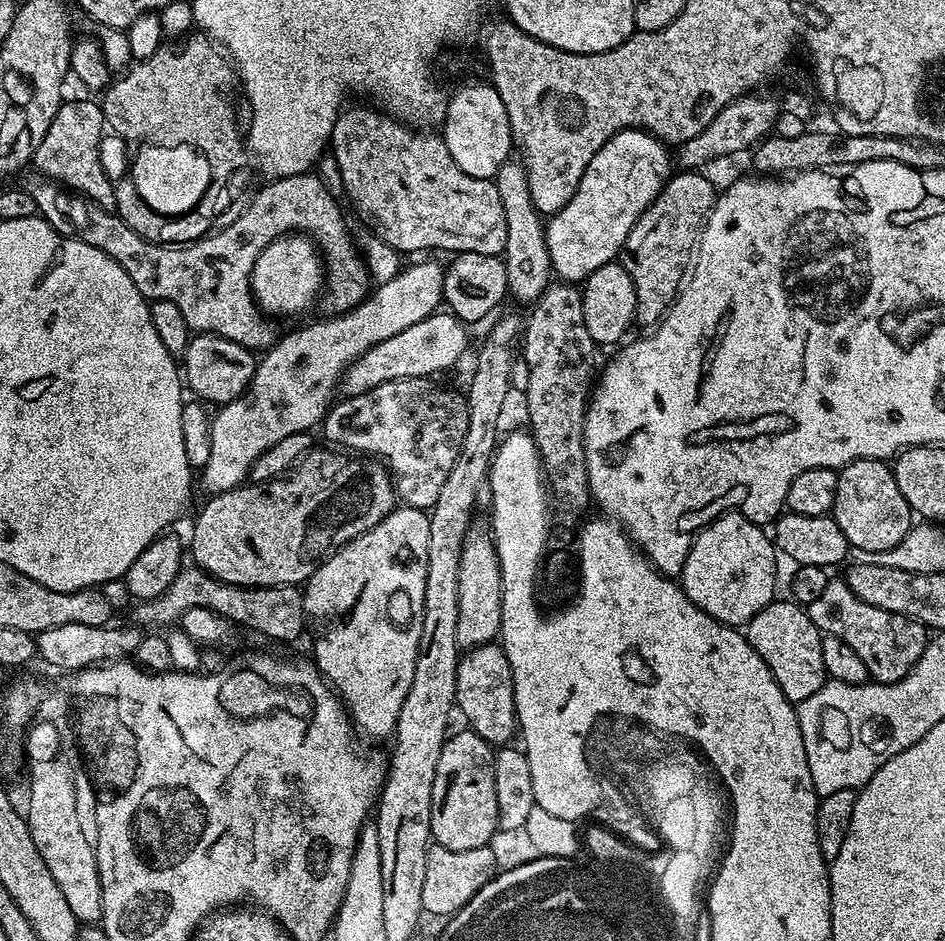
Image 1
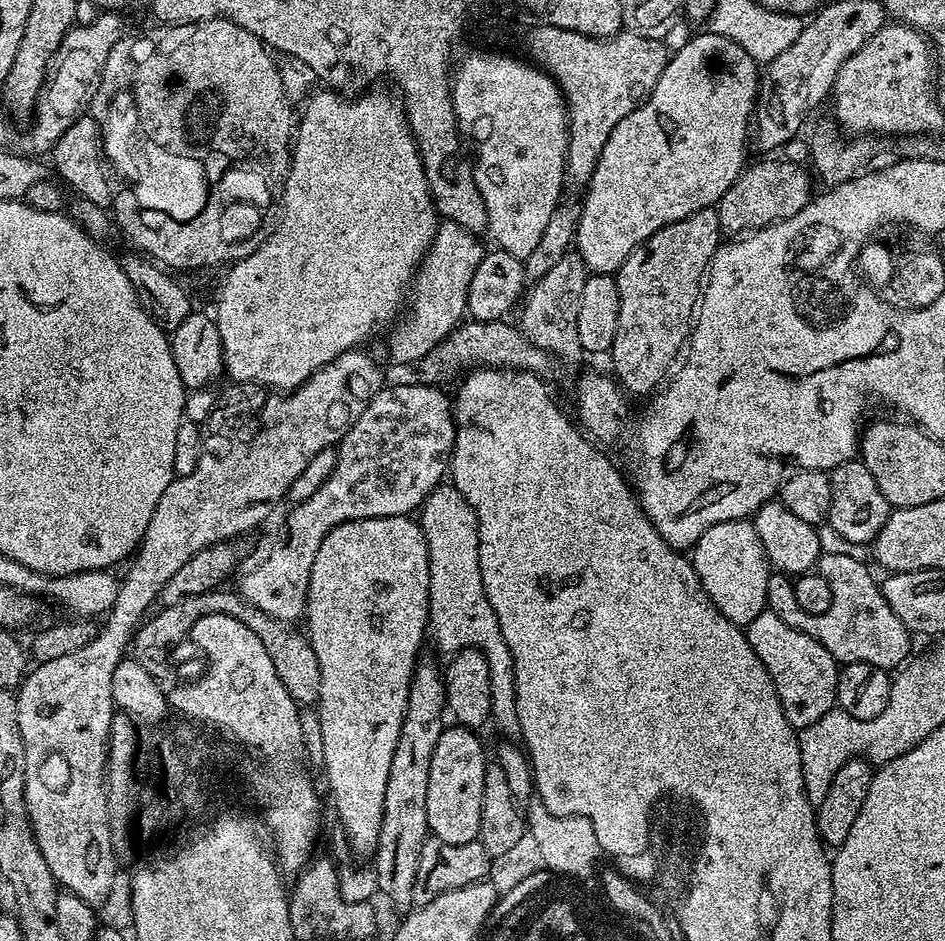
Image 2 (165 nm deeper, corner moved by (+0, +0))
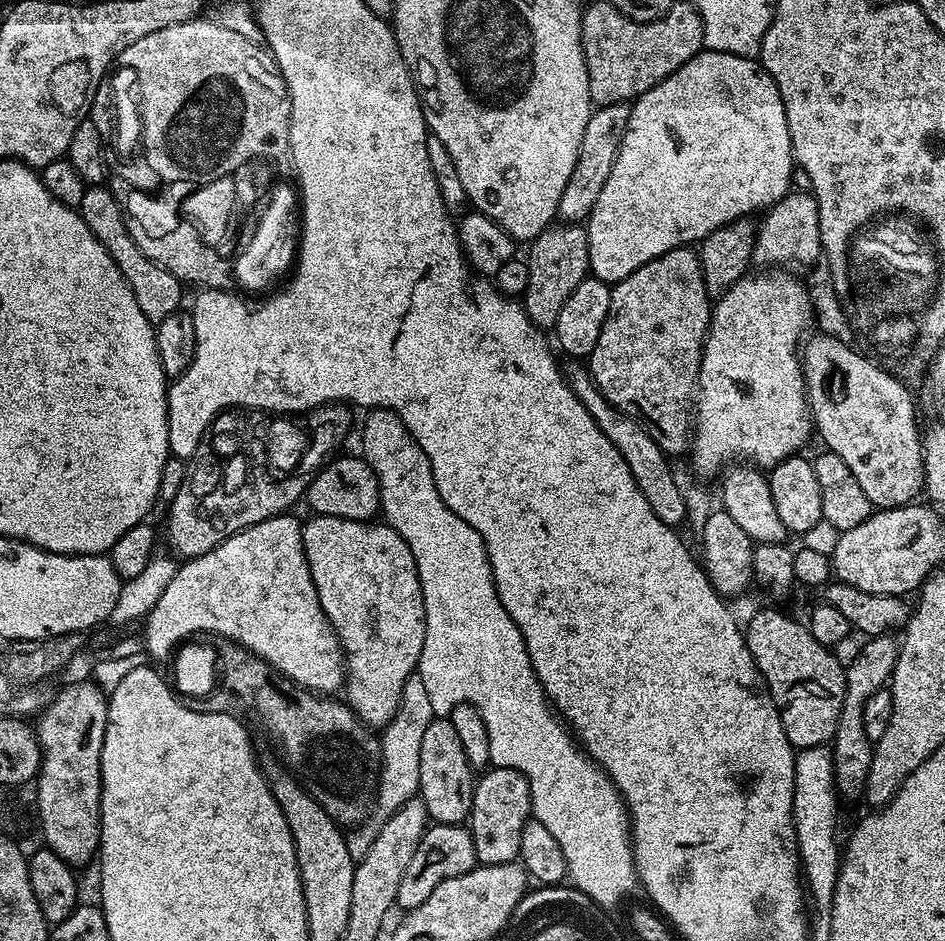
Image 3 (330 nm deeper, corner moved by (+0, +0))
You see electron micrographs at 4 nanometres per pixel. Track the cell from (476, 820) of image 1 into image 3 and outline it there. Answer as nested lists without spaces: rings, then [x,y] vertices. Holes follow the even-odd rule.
[[[435,718],[422,737],[419,799],[423,800],[429,817],[438,824],[464,824],[472,809],[474,769],[466,762],[462,741],[454,731],[451,719]]]

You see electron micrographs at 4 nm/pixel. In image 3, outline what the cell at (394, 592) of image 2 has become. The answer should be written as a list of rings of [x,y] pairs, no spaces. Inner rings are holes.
[[[313,515],[311,519],[308,521],[305,519],[302,524],[304,553],[306,554],[306,562],[310,566],[310,574],[314,578],[314,586],[318,590],[318,602],[322,602],[322,610],[326,614],[330,626],[334,626],[334,630],[338,634],[338,642],[344,651],[346,679],[343,691],[348,692],[346,703],[359,716],[363,724],[368,725],[373,730],[383,730],[398,710],[406,680],[417,671],[422,654],[422,642],[426,638],[426,610],[422,602],[422,586],[418,578],[418,566],[414,566],[414,554],[410,554],[410,546],[406,546],[406,538],[402,538],[402,534],[398,534],[398,530],[394,530],[383,522],[365,522],[363,520],[347,520],[337,516],[318,515]]]

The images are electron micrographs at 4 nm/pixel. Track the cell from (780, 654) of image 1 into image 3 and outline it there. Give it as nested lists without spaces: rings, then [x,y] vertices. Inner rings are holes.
[[[764,608],[756,612],[748,620],[748,628],[743,629],[744,640],[748,643],[750,654],[762,674],[768,687],[772,701],[780,712],[780,721],[786,730],[786,738],[790,738],[793,749],[818,748],[831,741],[834,730],[838,726],[838,718],[844,701],[844,673],[843,663],[832,657],[833,653],[810,635],[807,627],[796,620],[791,620],[784,612],[776,608]]]

